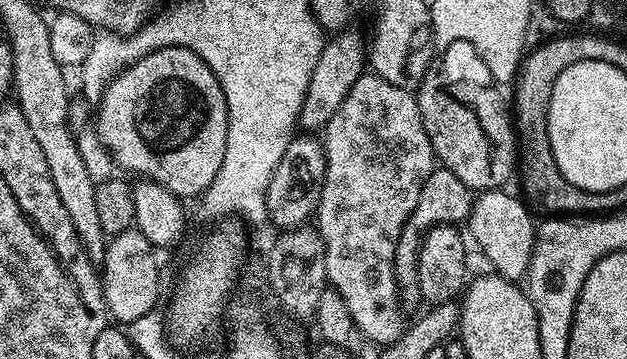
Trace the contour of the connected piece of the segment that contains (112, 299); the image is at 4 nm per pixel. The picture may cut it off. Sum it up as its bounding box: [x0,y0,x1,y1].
[101,229,162,325]

